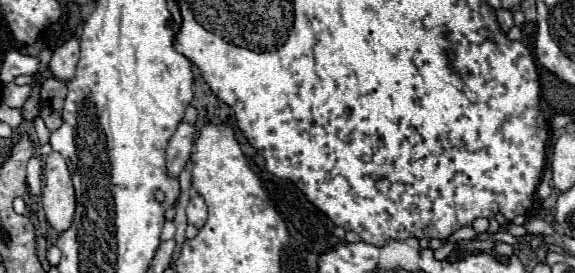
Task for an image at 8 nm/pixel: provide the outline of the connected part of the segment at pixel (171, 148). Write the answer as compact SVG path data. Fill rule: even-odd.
M180 123L176 133L172 135L172 139L168 141L166 147L166 169L168 169L168 177L178 177L180 171L184 169L184 165L188 163L190 155L192 155L192 143L194 143L194 125L190 123Z

